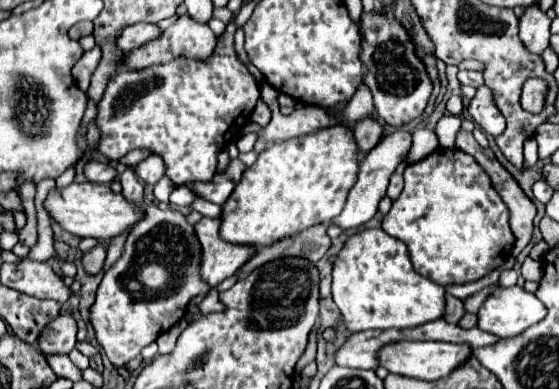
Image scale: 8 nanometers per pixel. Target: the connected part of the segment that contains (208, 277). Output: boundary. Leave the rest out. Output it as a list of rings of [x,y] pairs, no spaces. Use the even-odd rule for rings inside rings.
[[[205,217],[193,225],[201,243],[201,279],[211,287],[235,275],[241,269],[241,265],[255,253],[255,249],[251,247],[229,245],[221,241],[217,227],[217,219]]]

